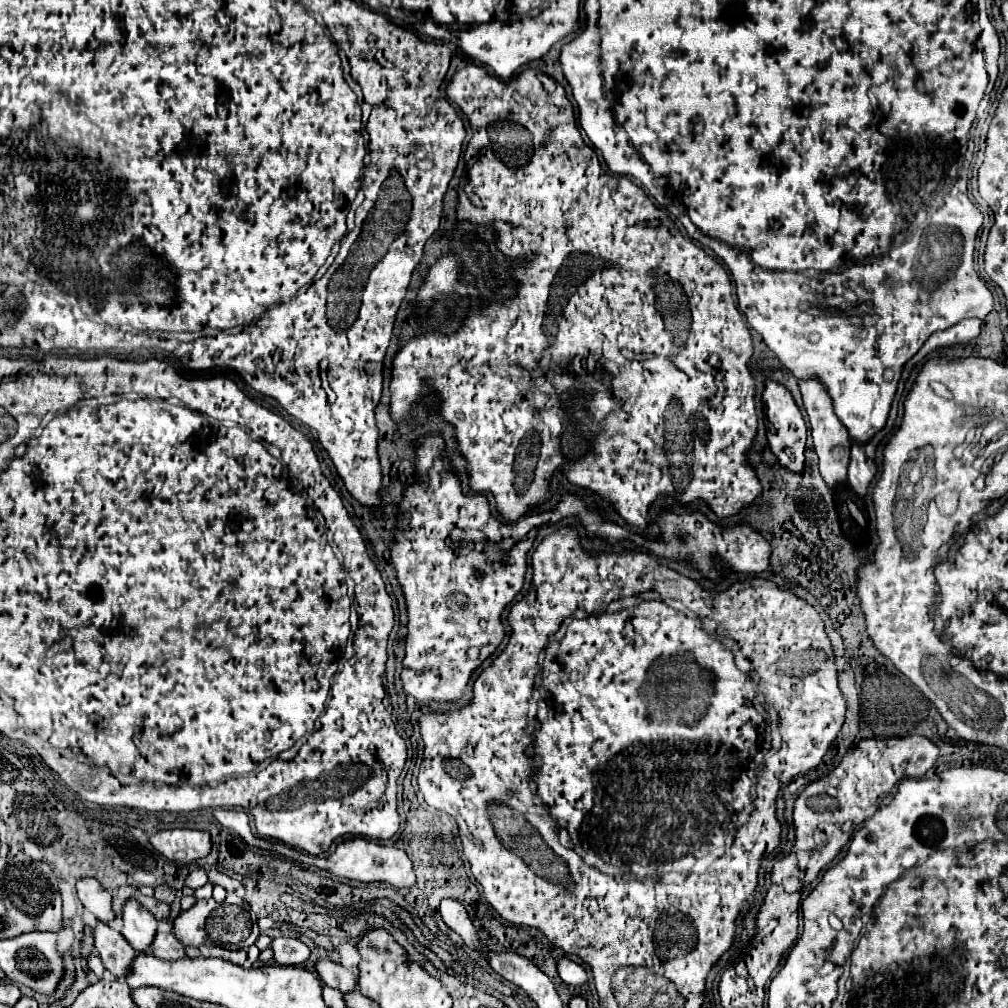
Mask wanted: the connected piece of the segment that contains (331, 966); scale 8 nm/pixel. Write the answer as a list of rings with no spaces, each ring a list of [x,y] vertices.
[[[318,957],[314,961],[314,967],[316,967],[316,973],[320,975],[320,979],[328,987],[334,987],[334,989],[338,989],[342,993],[348,993],[348,991],[356,989],[356,973],[342,967],[340,963],[334,963],[328,957]]]

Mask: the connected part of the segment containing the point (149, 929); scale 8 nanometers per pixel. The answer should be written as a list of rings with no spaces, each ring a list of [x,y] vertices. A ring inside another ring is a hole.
[[[128,899],[124,905],[122,935],[136,951],[148,951],[154,939],[158,921],[136,899]]]

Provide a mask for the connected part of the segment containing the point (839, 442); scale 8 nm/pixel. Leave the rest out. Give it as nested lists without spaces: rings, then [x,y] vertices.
[[[800,379],[798,385],[802,391],[804,409],[810,419],[814,449],[820,459],[818,467],[820,467],[820,473],[822,473],[828,489],[832,491],[836,485],[846,481],[846,469],[848,469],[848,461],[850,461],[850,455],[848,455],[850,453],[850,437],[848,437],[846,427],[842,427],[842,423],[838,423],[838,417],[834,415],[834,403],[832,403],[826,387],[822,387],[822,383],[818,383],[818,379]]]

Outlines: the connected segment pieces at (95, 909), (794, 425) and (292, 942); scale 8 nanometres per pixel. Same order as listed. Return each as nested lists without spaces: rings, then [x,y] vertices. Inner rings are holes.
[[[82,877],[76,883],[78,889],[78,897],[82,901],[82,905],[96,917],[102,921],[114,919],[114,911],[112,911],[112,897],[110,893],[100,885],[98,879],[94,877]]]
[[[768,379],[766,385],[764,385],[762,399],[764,399],[764,413],[766,413],[766,419],[768,419],[768,427],[770,427],[770,431],[768,431],[768,443],[770,443],[772,453],[778,457],[778,461],[780,461],[782,467],[800,473],[802,467],[804,467],[806,423],[802,419],[800,409],[794,403],[794,397],[790,395],[790,391],[782,383]]]
[[[276,937],[272,941],[272,951],[274,959],[280,965],[302,965],[312,955],[312,951],[300,939],[294,937]]]

